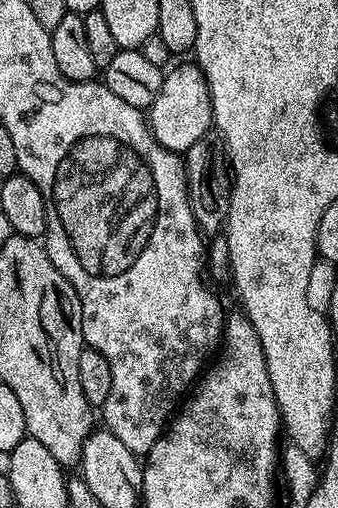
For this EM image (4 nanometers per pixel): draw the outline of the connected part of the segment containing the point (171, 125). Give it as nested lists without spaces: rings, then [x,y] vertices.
[[[196,63],[178,65],[162,78],[162,86],[156,99],[148,110],[150,130],[165,149],[182,155],[200,138],[211,132],[214,116],[212,115],[212,99],[208,91],[208,83],[202,74],[202,68]]]

